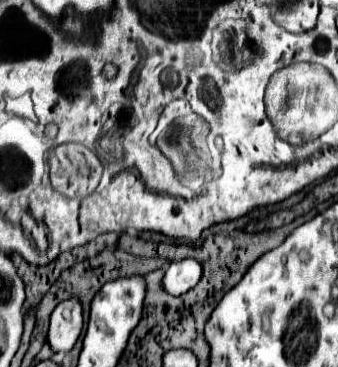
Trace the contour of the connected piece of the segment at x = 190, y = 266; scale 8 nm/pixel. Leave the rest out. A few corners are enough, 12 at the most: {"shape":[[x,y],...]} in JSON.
{"shape":[[194,258],[166,268],[164,290],[180,296],[198,284],[204,272]]}

